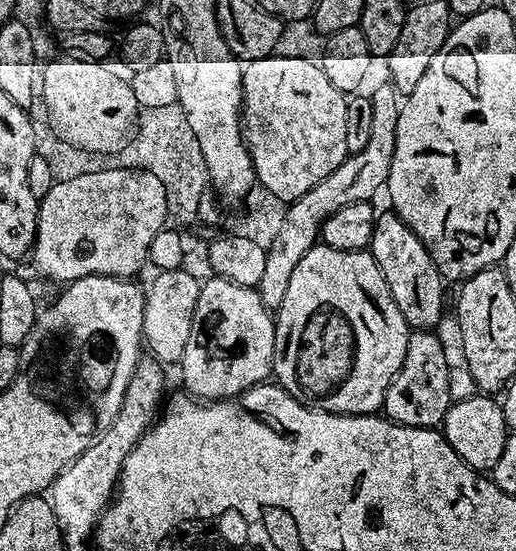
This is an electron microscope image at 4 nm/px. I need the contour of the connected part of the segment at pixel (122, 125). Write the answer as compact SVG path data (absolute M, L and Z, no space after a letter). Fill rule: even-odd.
M102 60L71 61L72 81L68 89L62 90L62 94L44 94L44 103L50 107L52 124L57 124L59 132L66 134L68 143L87 152L94 152L98 156L118 153L121 155L127 149L129 141L136 135L139 126L140 107L133 95L131 83L125 82L112 67L106 65L110 64Z

